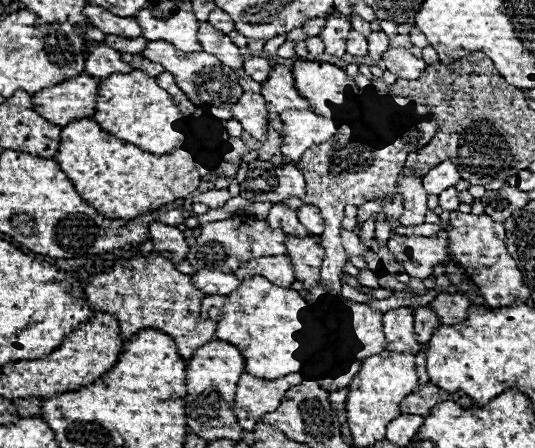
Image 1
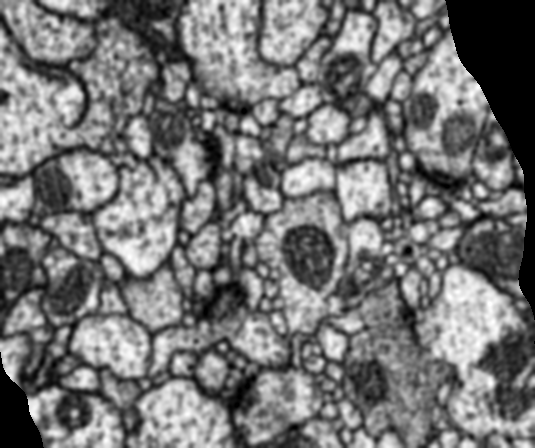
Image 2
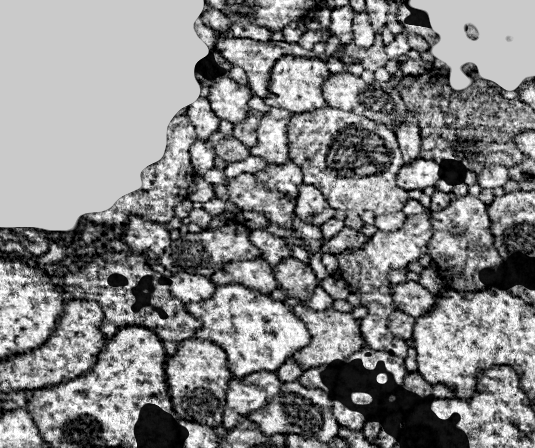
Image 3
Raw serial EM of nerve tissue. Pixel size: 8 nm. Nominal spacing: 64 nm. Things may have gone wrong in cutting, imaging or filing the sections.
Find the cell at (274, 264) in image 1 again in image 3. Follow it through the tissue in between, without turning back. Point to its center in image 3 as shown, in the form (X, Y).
(259, 275)

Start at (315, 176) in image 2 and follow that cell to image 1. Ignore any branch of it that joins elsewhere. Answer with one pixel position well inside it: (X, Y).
(302, 130)

